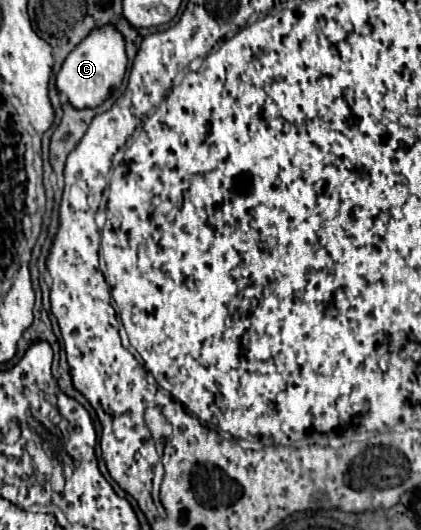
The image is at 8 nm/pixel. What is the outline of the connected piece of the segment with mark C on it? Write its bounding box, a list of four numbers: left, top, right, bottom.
[57,24,127,108]

